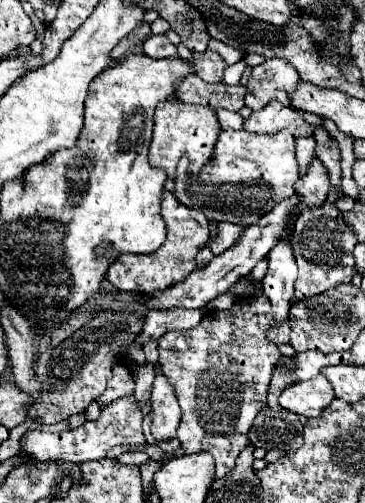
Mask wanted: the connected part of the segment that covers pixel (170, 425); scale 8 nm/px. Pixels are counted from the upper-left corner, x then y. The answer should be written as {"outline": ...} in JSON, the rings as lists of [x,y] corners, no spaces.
{"outline":[[[161,373],[155,377],[155,385],[151,393],[151,415],[153,415],[151,433],[155,441],[169,441],[177,437],[181,407],[177,403],[171,383]]]}

